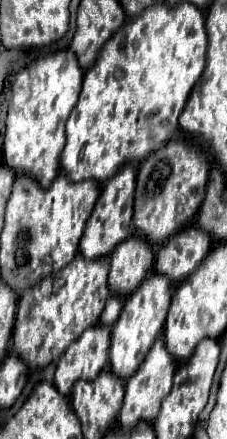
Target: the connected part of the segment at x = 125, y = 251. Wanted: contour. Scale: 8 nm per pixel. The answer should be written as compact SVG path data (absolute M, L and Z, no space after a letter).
M128 237L110 253L108 287L116 295L130 295L154 265L154 253L148 239Z

